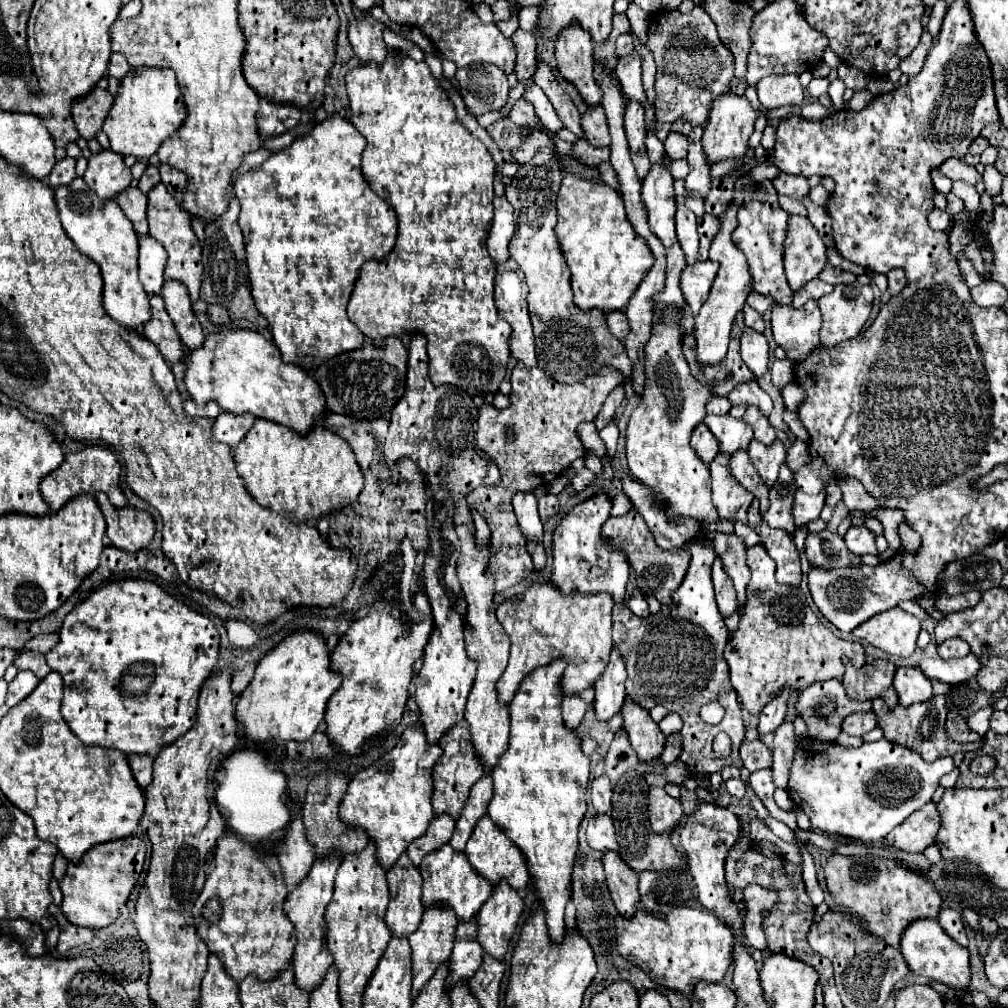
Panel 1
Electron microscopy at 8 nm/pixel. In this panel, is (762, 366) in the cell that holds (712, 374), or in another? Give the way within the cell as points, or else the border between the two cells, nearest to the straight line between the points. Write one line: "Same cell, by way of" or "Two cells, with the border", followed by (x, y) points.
Two cells, with the border (745, 327), (740, 338), (740, 354), (741, 359), (749, 368), (749, 371), (753, 372), (755, 379)

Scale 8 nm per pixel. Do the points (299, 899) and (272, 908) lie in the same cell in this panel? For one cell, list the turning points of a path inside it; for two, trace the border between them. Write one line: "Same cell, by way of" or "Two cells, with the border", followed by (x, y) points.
Two cells, with the border (287, 893), (283, 911), (286, 913), (288, 920), (292, 922), (296, 935), (296, 947), (294, 948), (291, 961), (292, 965)

